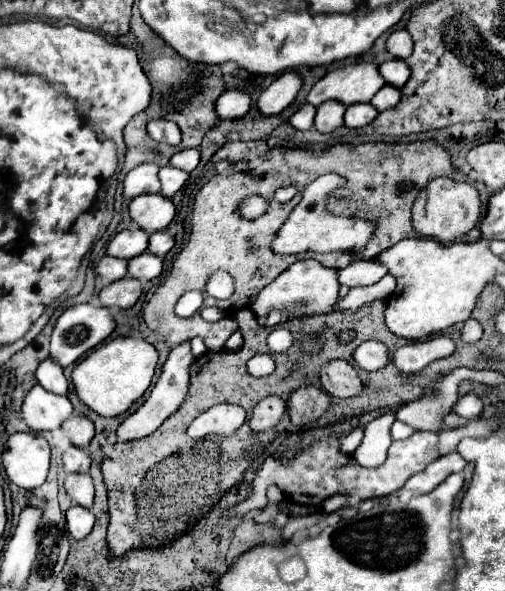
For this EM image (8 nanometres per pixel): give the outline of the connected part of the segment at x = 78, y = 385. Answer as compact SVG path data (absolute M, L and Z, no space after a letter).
M118 336L100 344L76 364L76 368L72 370L74 388L80 400L100 416L118 416L124 414L148 390L156 362L158 350L150 342L142 338Z

